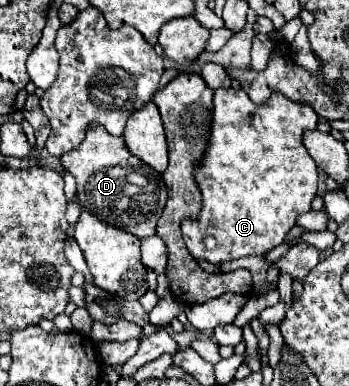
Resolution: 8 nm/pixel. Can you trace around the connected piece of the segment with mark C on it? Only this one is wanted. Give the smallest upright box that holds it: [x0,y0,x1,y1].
[181,88,317,264]

